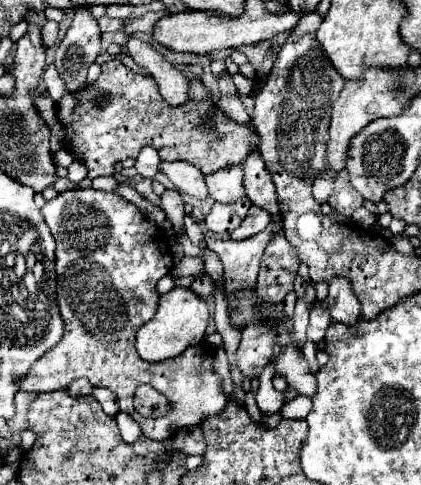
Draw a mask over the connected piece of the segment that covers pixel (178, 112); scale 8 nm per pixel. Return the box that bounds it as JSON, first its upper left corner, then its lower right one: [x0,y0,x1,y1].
[58,59,260,179]

